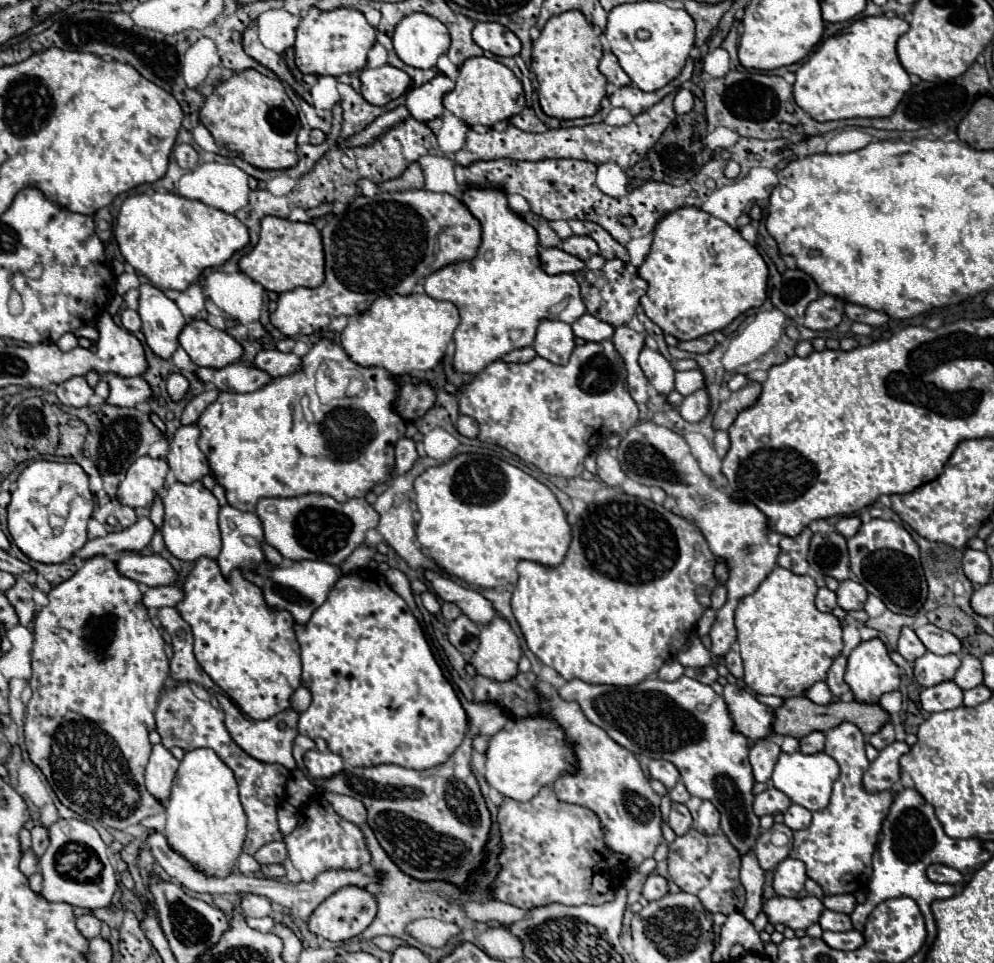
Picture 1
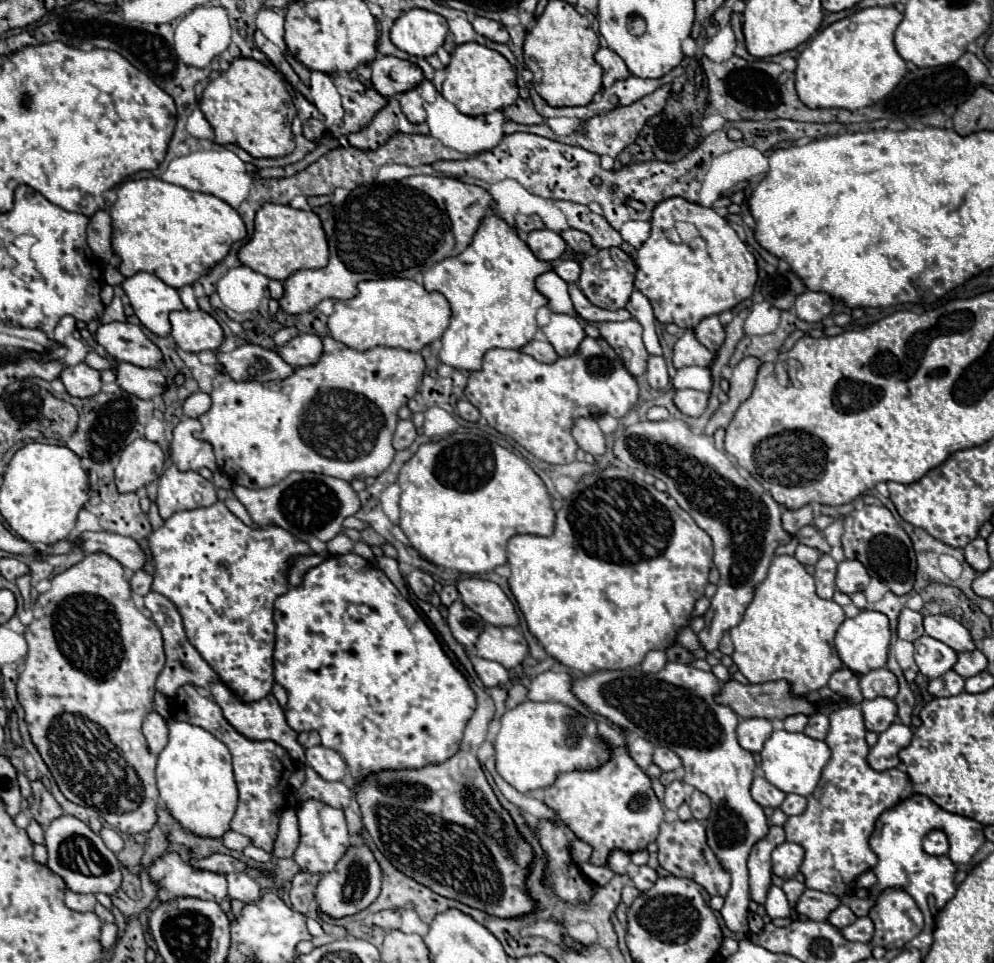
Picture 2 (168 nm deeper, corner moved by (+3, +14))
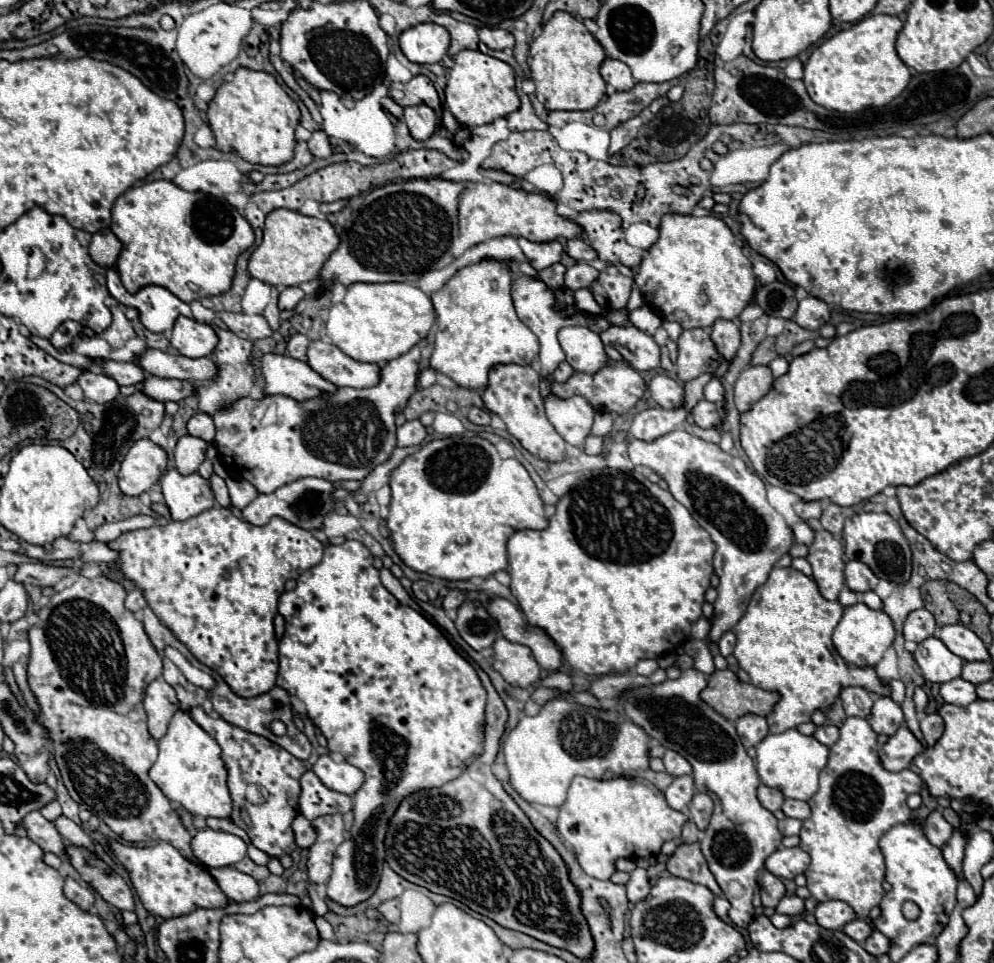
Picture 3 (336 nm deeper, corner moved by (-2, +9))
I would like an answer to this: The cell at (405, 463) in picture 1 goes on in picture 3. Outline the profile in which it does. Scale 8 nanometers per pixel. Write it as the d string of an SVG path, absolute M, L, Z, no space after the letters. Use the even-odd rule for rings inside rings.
M419 419L407 421L405 425L401 425L397 429L397 447L413 447L413 445L419 445L425 437L427 437L427 431L425 431L425 427L421 425Z

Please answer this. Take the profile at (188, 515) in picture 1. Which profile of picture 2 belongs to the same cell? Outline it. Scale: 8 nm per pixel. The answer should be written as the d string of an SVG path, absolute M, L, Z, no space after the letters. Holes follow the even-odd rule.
M174 464L158 480L158 510L164 520L180 510L194 510L216 502L216 488L198 472L180 472Z

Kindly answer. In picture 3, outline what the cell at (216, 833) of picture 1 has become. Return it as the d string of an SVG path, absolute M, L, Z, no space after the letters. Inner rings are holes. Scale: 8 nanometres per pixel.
M177 711L173 715L167 735L159 741L159 757L149 775L169 801L181 803L193 817L227 819L231 815L233 805L227 789L227 765L221 759L221 749L187 711Z

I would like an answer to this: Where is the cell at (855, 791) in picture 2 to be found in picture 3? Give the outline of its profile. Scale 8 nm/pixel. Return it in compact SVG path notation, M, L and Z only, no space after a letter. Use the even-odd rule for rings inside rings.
M847 717L841 725L841 737L831 747L829 763L819 775L819 791L809 799L811 817L803 821L801 827L801 849L811 855L811 865L805 871L807 877L807 889L813 893L817 901L829 901L839 899L851 905L855 915L859 919L867 919L871 907L879 905L883 897L883 879L885 879L885 861L879 851L879 839L883 833L887 833L897 823L907 823L911 819L911 809L907 807L907 795L919 793L923 789L921 777L911 771L903 769L897 773L891 773L881 767L879 755L877 755L877 733L871 729L867 719L861 717Z

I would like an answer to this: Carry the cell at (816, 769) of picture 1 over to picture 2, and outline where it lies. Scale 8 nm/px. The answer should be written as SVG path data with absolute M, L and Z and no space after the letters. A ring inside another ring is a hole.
M772 732L772 736L764 742L764 748L760 752L762 756L762 772L764 778L774 784L778 790L782 792L794 792L800 796L808 796L814 792L822 768L826 766L826 762L830 760L830 748L822 742L822 740L814 740L802 732Z

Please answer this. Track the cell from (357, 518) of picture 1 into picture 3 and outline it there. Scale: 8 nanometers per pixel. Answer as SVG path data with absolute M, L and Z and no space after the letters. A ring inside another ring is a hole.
M305 477L305 479L279 487L275 493L257 495L243 509L243 519L251 525L265 525L271 517L281 517L289 521L291 525L297 525L307 531L323 529L323 517L327 517L327 513L333 513L337 507L337 499L333 497L333 491L335 491L335 485L331 481L317 479L317 477Z

